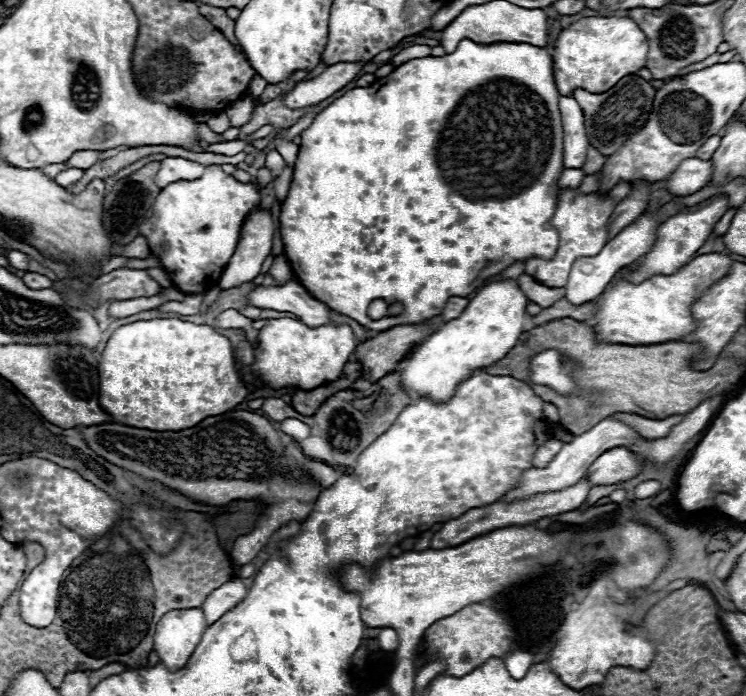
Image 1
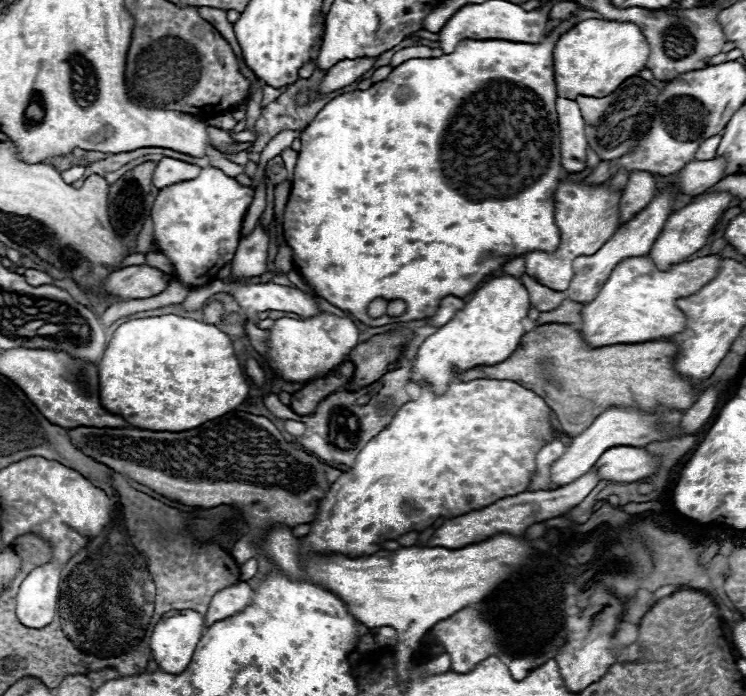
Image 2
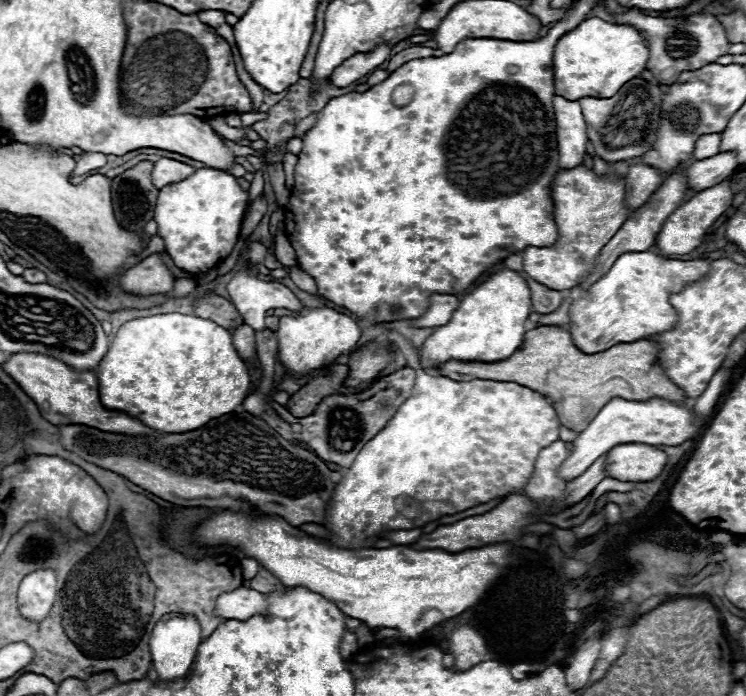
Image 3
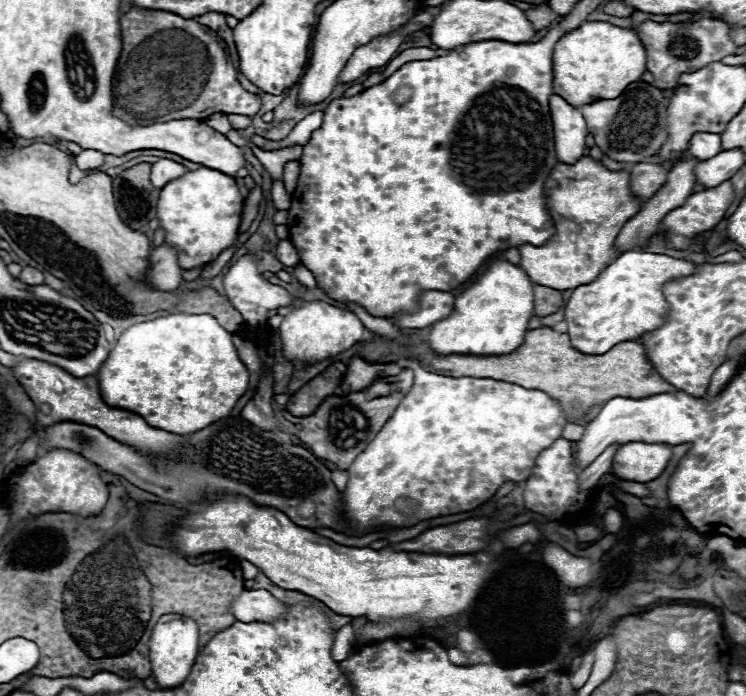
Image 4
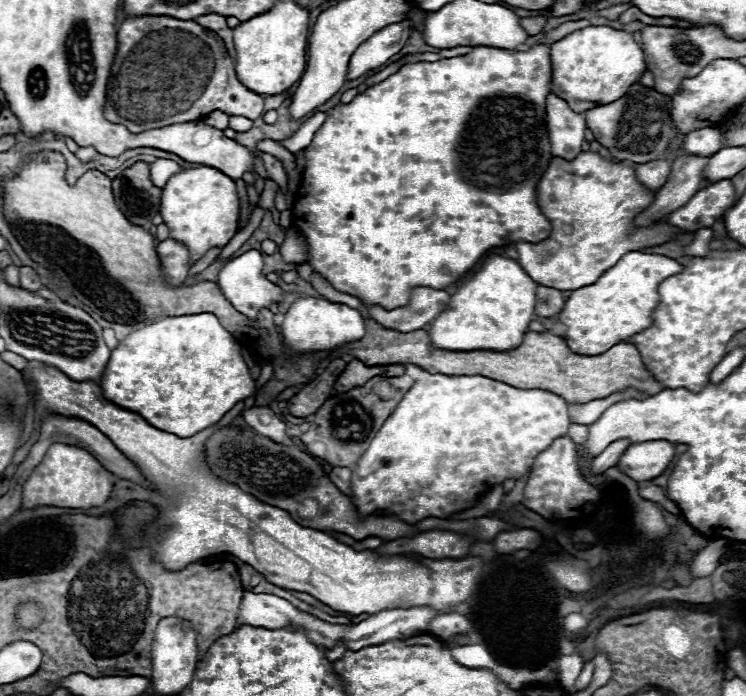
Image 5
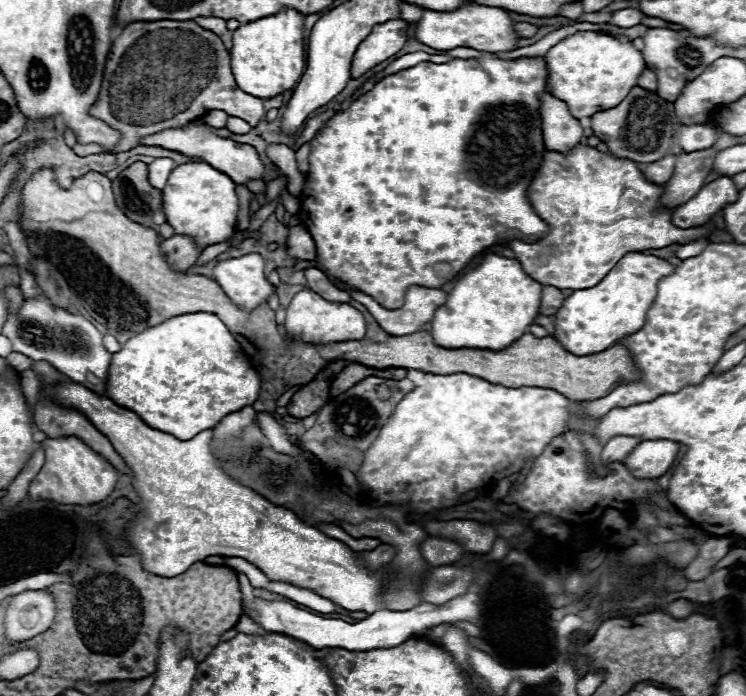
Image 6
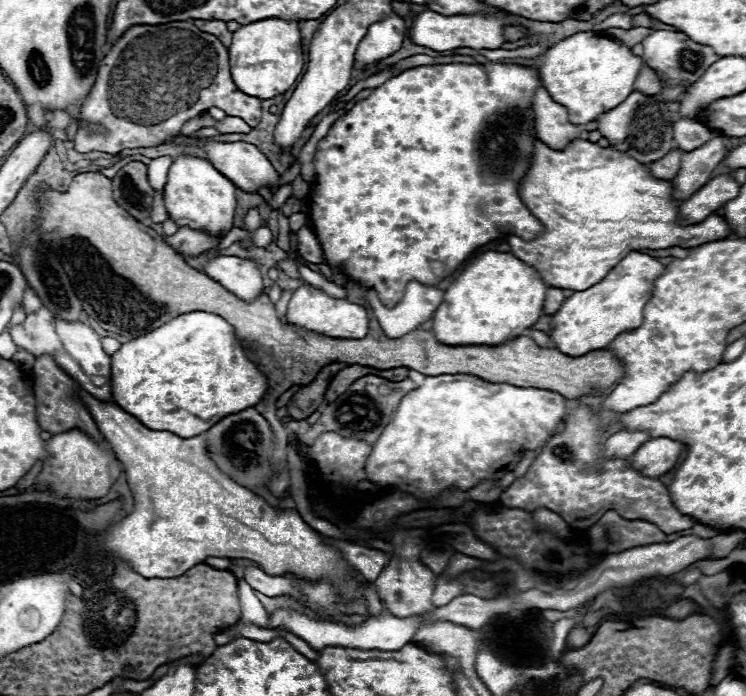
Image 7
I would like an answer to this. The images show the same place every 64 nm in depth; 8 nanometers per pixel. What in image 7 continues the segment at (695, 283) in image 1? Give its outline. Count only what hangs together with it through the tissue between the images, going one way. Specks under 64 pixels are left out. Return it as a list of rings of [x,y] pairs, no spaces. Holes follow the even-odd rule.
[[[630,252],[602,282],[588,290],[576,290],[564,300],[560,310],[552,316],[552,342],[560,352],[568,352],[568,356],[582,356],[584,352],[592,352],[592,348],[606,348],[620,332],[638,328],[644,318],[644,304],[648,304],[648,296],[652,296],[654,280],[664,268],[662,262],[648,254]]]

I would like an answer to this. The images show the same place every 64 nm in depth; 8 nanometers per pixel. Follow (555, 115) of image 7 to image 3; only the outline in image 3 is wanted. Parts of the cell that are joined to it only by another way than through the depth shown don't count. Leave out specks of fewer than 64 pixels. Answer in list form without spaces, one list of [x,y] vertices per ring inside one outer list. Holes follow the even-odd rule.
[[[554,96],[556,112],[556,138],[562,168],[578,168],[586,156],[586,122],[580,112],[580,104]]]

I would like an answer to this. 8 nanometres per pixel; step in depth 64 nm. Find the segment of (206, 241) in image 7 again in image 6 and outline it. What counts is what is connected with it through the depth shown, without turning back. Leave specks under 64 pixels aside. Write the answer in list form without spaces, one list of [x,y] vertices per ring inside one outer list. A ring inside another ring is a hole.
[[[188,236],[166,238],[162,240],[160,248],[174,272],[188,272],[194,266],[196,258],[200,256],[200,250],[196,248],[194,240]]]

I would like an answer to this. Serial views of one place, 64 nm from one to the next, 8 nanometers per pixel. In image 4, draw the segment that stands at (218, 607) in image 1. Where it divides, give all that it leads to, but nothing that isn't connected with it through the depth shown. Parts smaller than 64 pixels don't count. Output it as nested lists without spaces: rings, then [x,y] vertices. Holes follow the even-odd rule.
[[[244,590],[232,600],[230,612],[240,622],[274,622],[286,612],[286,604],[266,590]]]

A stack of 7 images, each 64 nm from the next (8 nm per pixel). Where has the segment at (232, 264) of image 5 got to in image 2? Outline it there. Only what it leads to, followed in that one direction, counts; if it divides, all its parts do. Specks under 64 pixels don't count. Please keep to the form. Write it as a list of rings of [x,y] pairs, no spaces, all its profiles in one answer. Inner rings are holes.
[[[234,282],[234,284],[226,284],[224,290],[230,292],[238,300],[246,318],[252,320],[254,324],[260,320],[256,314],[264,312],[264,310],[294,312],[302,318],[312,318],[322,312],[318,308],[314,296],[296,286]]]

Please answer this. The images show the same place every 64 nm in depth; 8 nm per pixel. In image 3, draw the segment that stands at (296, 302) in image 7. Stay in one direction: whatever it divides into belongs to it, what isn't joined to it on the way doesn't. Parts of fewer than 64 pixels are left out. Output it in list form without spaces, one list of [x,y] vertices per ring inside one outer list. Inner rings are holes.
[[[310,308],[296,316],[280,318],[278,330],[274,334],[278,338],[280,362],[284,364],[290,376],[300,378],[334,362],[340,354],[350,352],[360,338],[360,326],[356,324],[354,318],[340,314],[332,308]]]

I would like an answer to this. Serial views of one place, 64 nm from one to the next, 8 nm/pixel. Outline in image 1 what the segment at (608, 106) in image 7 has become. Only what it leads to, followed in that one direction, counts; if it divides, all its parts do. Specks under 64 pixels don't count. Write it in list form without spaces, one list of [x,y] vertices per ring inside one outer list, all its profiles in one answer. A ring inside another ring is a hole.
[[[596,16],[580,18],[558,34],[556,48],[554,48],[556,86],[558,86],[560,94],[572,94],[574,88],[584,88],[588,92],[606,92],[624,76],[636,74],[640,68],[644,68],[646,54],[648,54],[646,36],[634,20],[596,20]]]

